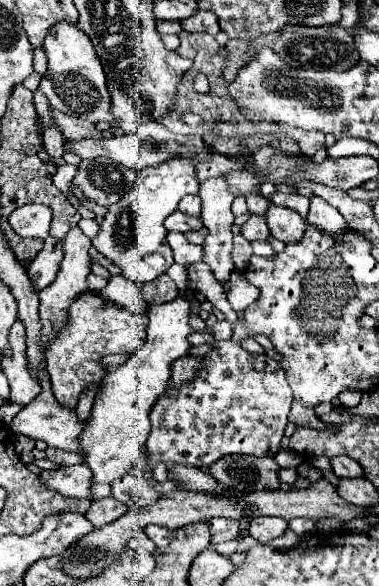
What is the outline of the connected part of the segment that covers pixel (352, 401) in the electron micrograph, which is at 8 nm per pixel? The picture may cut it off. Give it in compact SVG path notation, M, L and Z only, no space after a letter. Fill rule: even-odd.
M349 389L339 394L338 399L342 406L354 408L360 403L361 397L362 391Z

